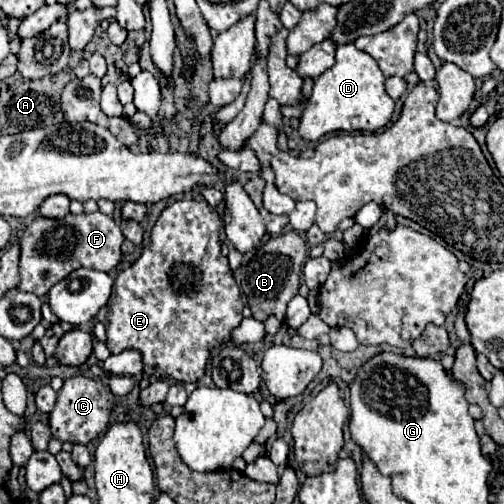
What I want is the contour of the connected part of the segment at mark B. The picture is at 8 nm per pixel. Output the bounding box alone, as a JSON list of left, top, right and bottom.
[240,230,308,322]

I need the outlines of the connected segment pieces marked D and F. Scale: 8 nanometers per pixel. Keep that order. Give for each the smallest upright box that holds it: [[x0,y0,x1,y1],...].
[[300,44,394,140],[20,214,124,296]]

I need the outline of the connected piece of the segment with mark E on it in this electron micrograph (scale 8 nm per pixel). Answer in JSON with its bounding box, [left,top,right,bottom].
[106,198,242,382]

